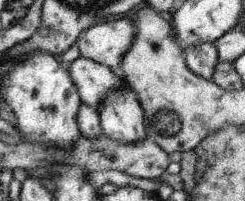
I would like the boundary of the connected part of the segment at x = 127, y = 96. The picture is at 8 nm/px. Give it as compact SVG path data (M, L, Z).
M129 84L113 88L98 104L101 131L109 139L133 144L145 139L145 116L137 94Z

